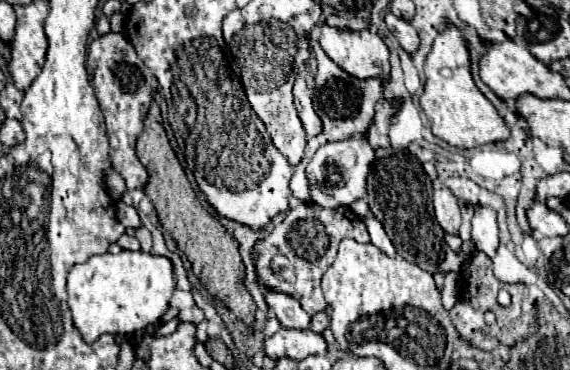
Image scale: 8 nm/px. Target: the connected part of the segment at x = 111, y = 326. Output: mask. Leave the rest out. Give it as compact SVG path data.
M143 251L93 255L85 263L73 265L67 275L67 303L73 323L85 343L93 343L105 333L133 335L159 323L161 315L169 307L173 291L175 277L171 261Z

